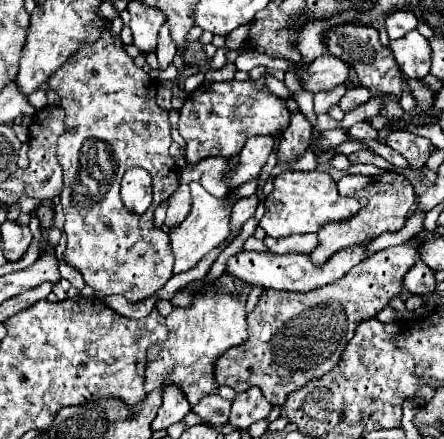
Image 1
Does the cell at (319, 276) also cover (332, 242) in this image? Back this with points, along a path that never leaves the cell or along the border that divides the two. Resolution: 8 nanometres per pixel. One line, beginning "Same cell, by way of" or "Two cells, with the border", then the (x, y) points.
Two cells, with the border (309, 254), (314, 266), (324, 266), (325, 263), (329, 262), (329, 259), (333, 258), (333, 255), (348, 250), (351, 247), (360, 246)

